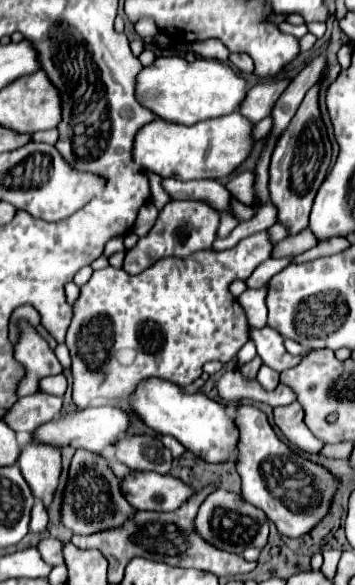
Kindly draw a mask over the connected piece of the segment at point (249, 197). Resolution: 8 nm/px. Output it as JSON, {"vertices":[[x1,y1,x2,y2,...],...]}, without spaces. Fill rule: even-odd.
{"vertices":[[242,171,242,173,238,173,234,179,228,181,226,189,228,189,236,199,240,199,242,203,252,205,252,201,254,201,254,189,252,189,252,185,254,185,252,173,250,173,250,171]]}

